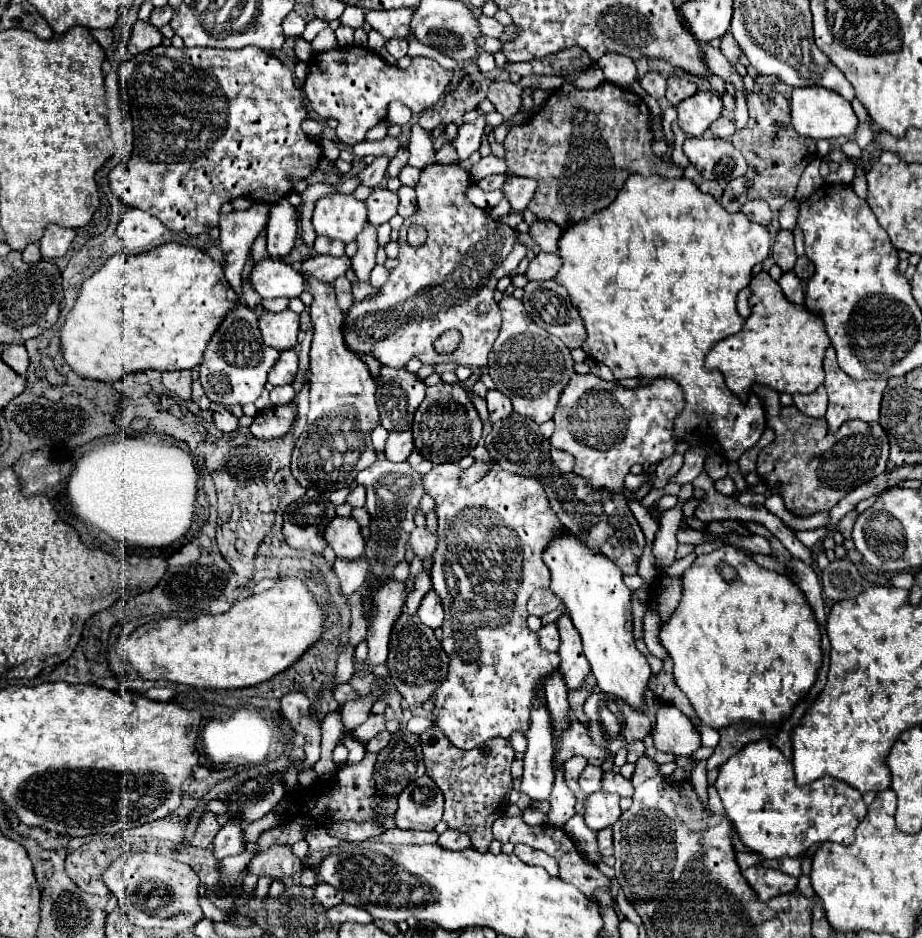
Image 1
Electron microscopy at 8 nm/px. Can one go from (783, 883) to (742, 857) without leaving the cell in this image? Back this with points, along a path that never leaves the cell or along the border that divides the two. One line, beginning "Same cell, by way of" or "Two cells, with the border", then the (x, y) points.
Two cells, with the border (742, 871), (746, 870), (747, 868), (750, 868), (751, 866), (760, 864)

